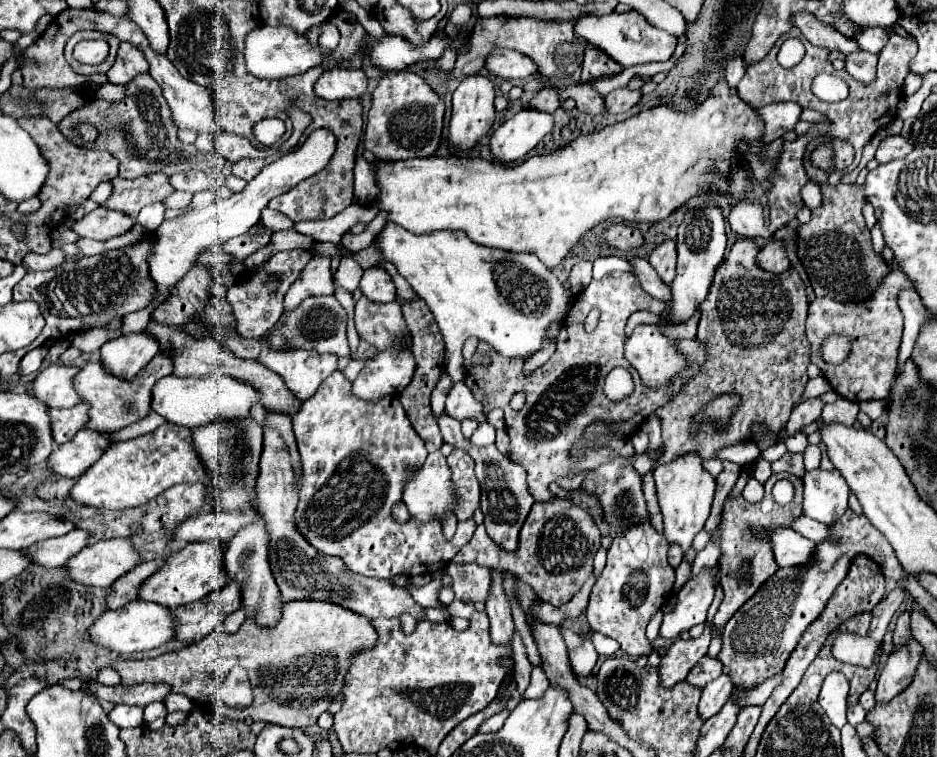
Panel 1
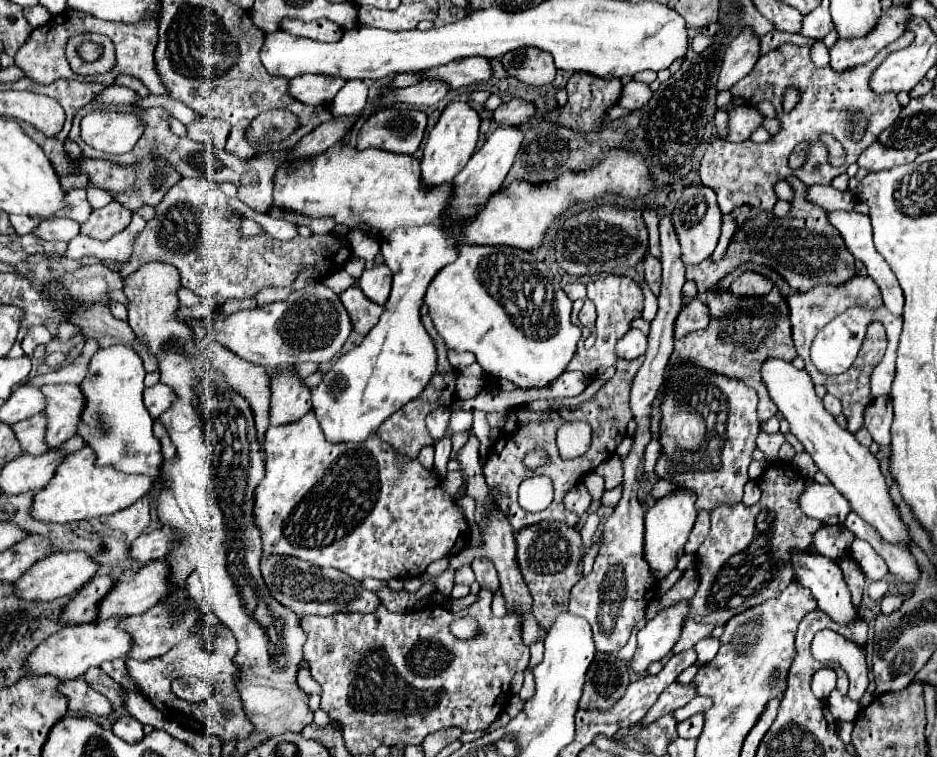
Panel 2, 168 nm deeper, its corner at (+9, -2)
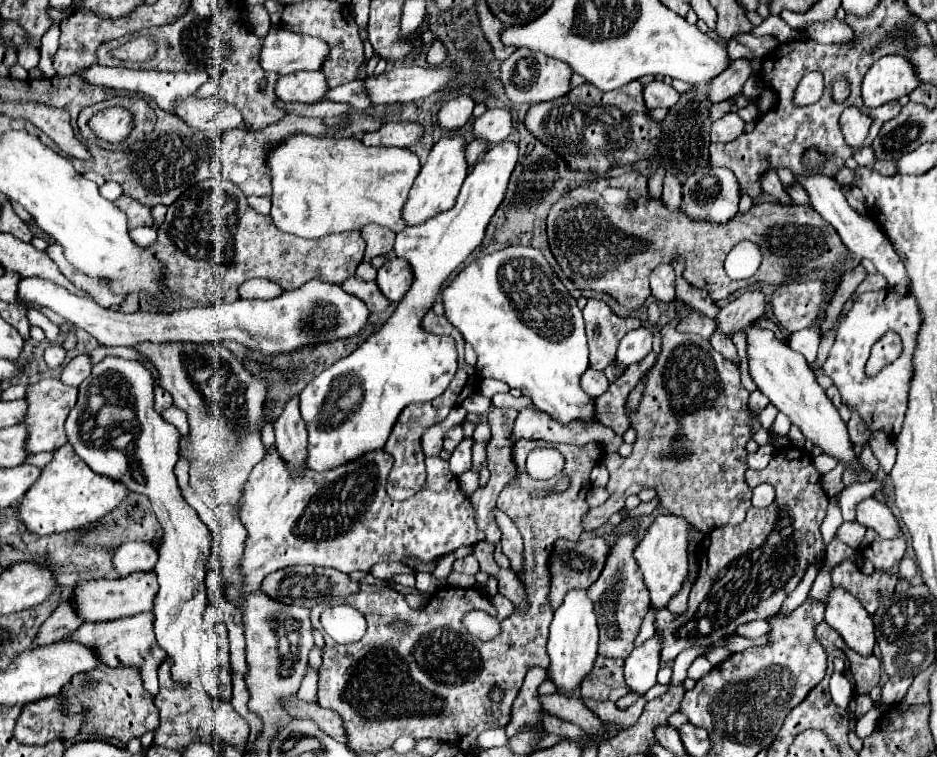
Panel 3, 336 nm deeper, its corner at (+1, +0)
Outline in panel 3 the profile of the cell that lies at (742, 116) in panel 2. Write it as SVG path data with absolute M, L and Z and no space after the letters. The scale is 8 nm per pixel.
M730 112L724 118L712 122L710 126L710 140L712 142L730 142L744 132L744 122L738 114Z

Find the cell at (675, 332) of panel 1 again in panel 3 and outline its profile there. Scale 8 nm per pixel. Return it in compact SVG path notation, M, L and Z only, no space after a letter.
M716 330L710 338L712 347L722 354L722 356L740 367L740 359L737 349L730 338Z

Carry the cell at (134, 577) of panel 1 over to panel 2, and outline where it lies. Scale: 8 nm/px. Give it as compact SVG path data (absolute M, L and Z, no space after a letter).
M108 574L94 576L62 610L64 624L84 624L98 618L98 604L114 586L114 578Z

